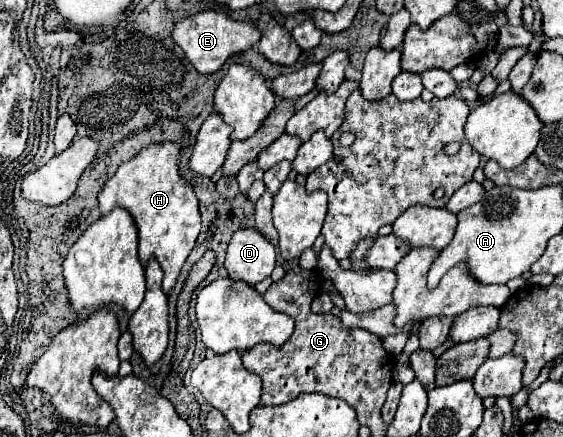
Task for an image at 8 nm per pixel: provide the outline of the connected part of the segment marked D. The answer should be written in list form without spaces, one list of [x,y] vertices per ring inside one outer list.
[[[255,228],[237,230],[229,242],[225,270],[233,272],[239,280],[255,286],[271,276],[275,268],[275,246]]]

